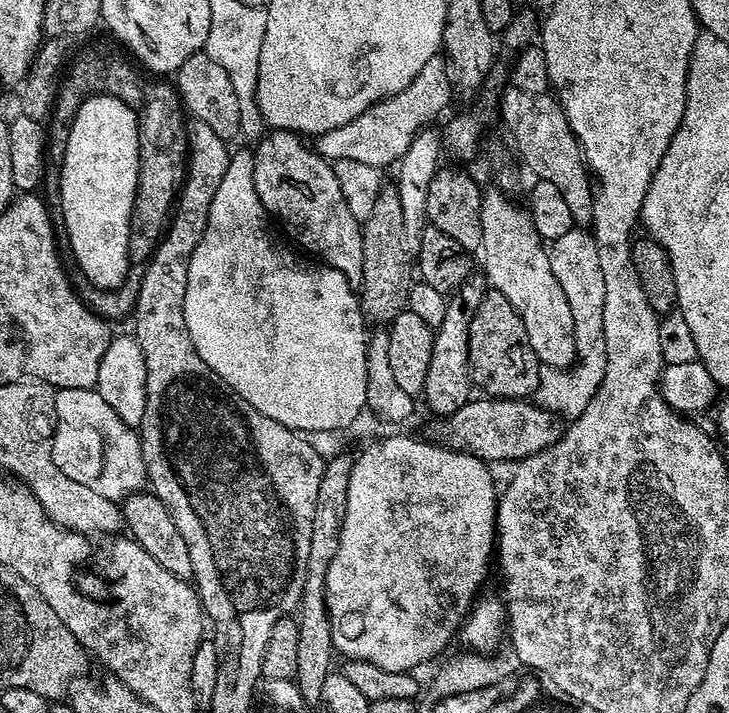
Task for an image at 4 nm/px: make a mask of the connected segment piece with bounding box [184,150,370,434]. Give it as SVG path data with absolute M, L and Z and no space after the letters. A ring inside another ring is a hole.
M233 151L228 158L226 166L226 174L222 177L222 183L218 186L217 192L214 194L214 202L210 202L210 214L208 215L208 225L202 234L202 242L198 242L198 246L194 250L194 254L190 258L190 270L186 274L186 302L184 303L184 313L186 314L186 330L190 330L190 338L194 342L194 350L198 350L198 358L202 358L202 362L206 362L206 366L210 366L210 370L214 370L214 374L218 374L218 378L228 388L233 388L238 395L246 398L246 402L250 402L250 406L254 406L262 414L266 414L270 418L274 418L274 422L282 422L282 426L287 428L295 428L301 434L313 434L312 432L332 432L335 428L344 428L347 424L352 424L360 416L360 411L365 411L368 399L366 398L366 354L368 353L369 329L366 327L364 312L360 308L360 298L357 289L350 286L350 282L338 270L334 270L329 264L323 262L313 262L311 259L305 258L303 255L296 256L297 249L295 247L287 248L278 237L272 236L272 232L268 229L270 217L264 211L262 202L258 198L258 190L254 190L254 162L252 161L252 152Z

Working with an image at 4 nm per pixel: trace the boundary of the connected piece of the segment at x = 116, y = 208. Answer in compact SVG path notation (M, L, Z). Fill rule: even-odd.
M101 94L82 102L66 143L61 166L61 206L65 218L66 234L72 247L71 259L77 267L100 288L117 288L127 278L128 235L132 229L132 213L136 202L136 183L140 169L140 121L137 109L120 96Z

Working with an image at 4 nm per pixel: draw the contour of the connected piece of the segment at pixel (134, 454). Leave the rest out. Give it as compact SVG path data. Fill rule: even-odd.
M62 388L56 394L56 437L52 440L54 466L107 500L123 501L145 487L148 471L137 429L126 426L95 388Z

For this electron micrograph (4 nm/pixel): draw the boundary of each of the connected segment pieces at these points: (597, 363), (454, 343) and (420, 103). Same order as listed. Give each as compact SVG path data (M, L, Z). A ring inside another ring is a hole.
M573 226L569 232L562 234L562 238L551 241L548 257L550 270L554 270L554 278L562 282L562 290L566 290L566 302L570 302L578 362L567 370L541 371L540 385L535 390L534 400L549 412L557 413L564 418L575 418L582 414L582 410L586 410L590 398L594 398L606 374L606 338L602 326L606 282L602 282L602 266L598 266L595 235L583 227Z
M483 275L469 276L462 286L458 286L448 296L446 302L446 318L442 318L442 326L434 330L432 337L432 353L430 354L430 370L426 370L426 382L422 400L437 417L443 418L454 414L470 399L474 392L472 371L468 365L468 343L470 342L470 322L474 322L474 314L478 314L478 306L482 306L482 298L490 290L490 285Z
M437 54L422 66L418 78L393 96L379 100L370 106L354 122L346 122L346 126L338 126L338 130L330 130L322 134L314 144L315 151L319 152L325 160L335 162L338 160L353 160L366 162L366 166L387 169L387 164L395 165L410 150L410 142L424 128L433 123L432 119L447 106L454 93L454 81L450 75L448 61L443 55Z

